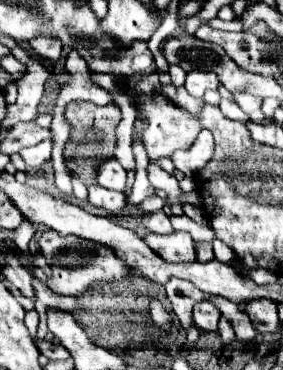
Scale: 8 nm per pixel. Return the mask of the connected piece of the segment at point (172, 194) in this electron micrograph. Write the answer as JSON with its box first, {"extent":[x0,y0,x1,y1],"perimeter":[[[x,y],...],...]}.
{"extent":[147,164,183,204],"perimeter":[[[149,164],[147,174],[149,174],[149,182],[153,184],[153,188],[167,192],[167,202],[169,204],[175,204],[183,196],[183,190],[179,188],[177,178],[167,174],[165,170],[161,170],[157,164]]]}

